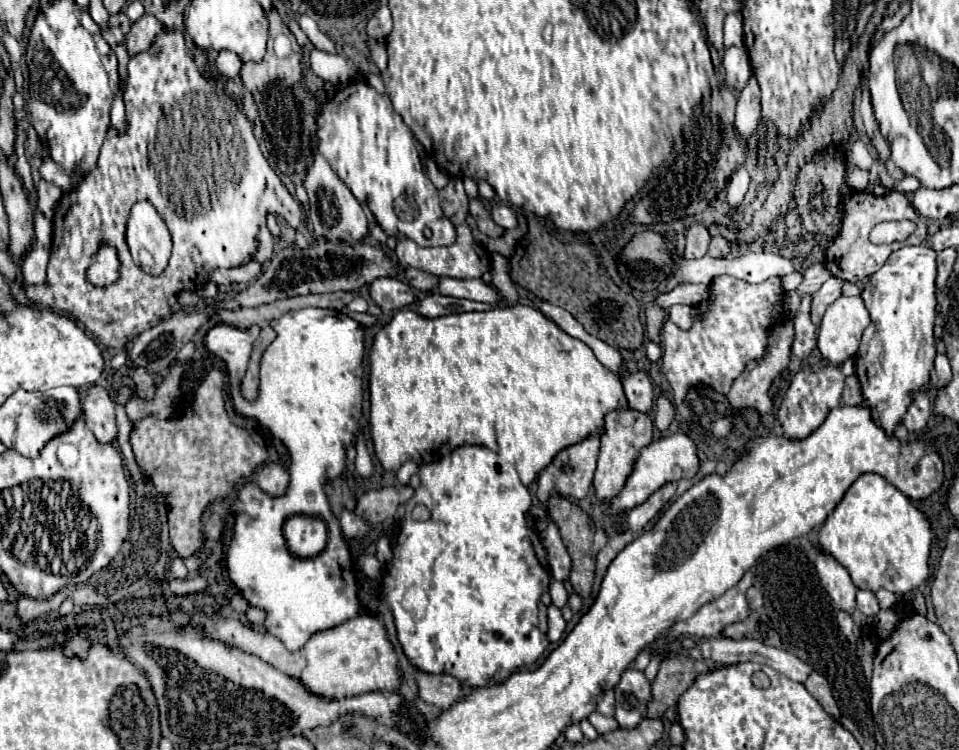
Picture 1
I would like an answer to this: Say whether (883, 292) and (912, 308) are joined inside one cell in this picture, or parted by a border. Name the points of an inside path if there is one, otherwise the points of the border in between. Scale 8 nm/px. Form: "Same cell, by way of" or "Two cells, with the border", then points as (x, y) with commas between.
Same cell, by way of (892, 289), (887, 311), (895, 321)

